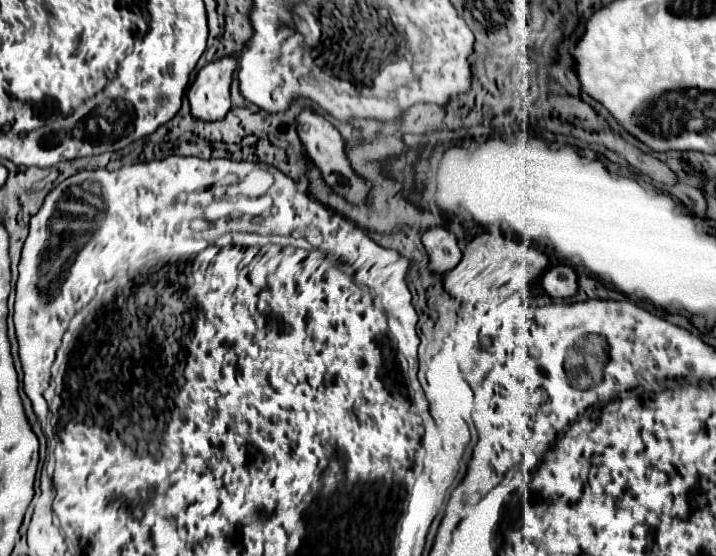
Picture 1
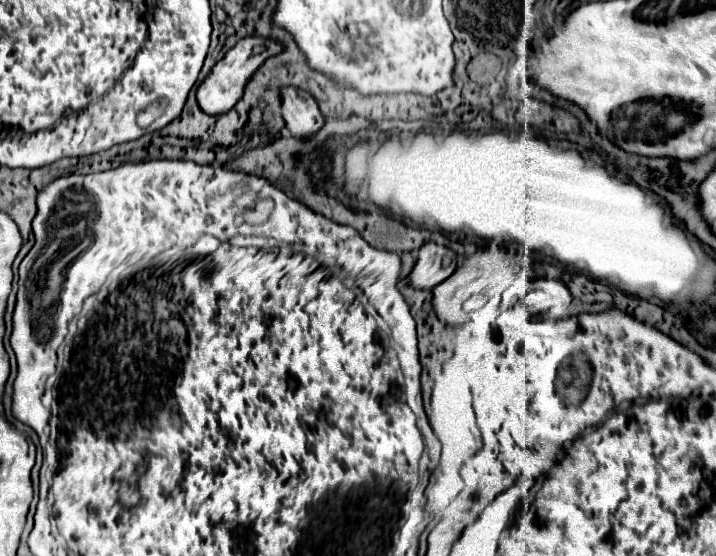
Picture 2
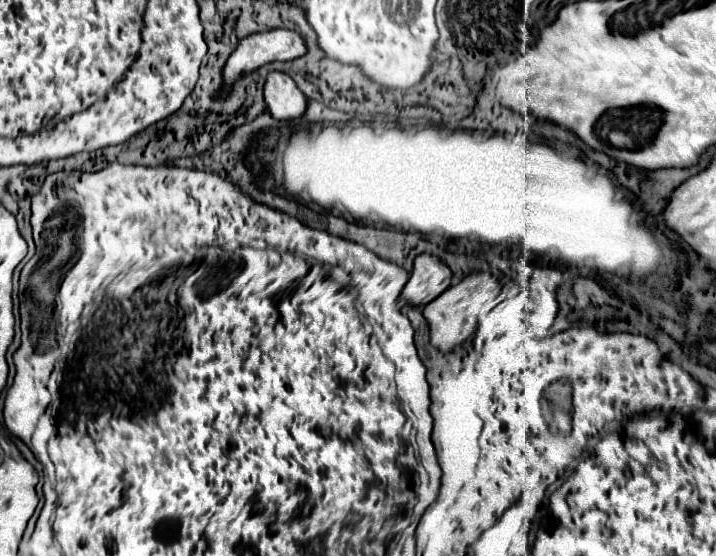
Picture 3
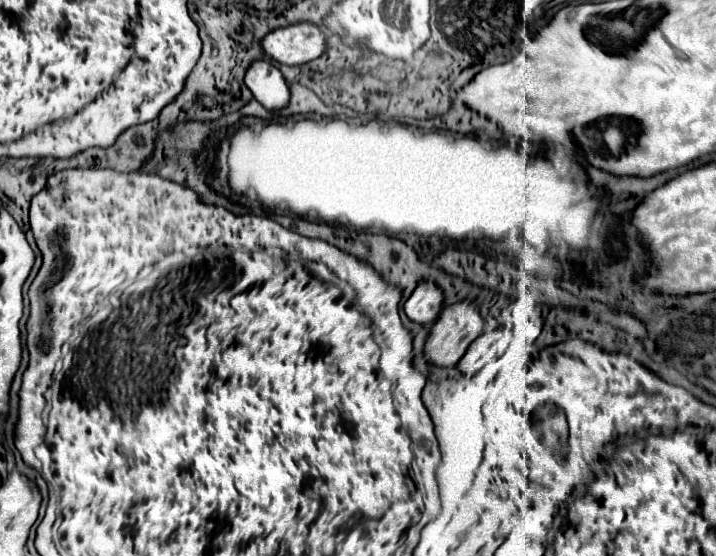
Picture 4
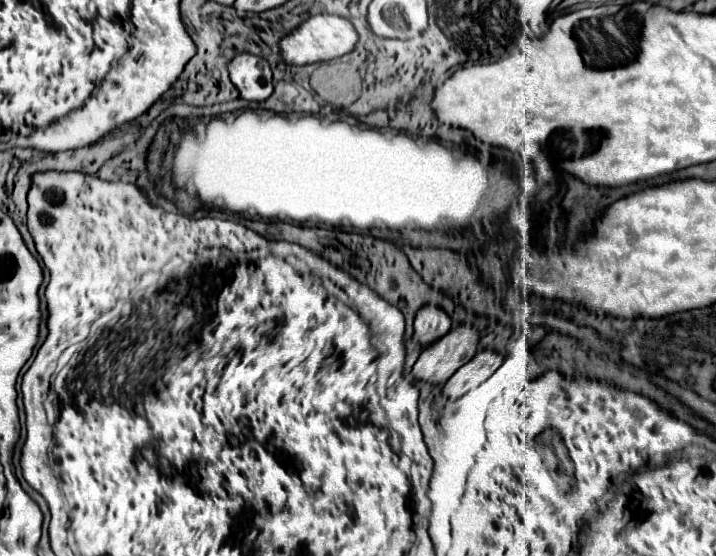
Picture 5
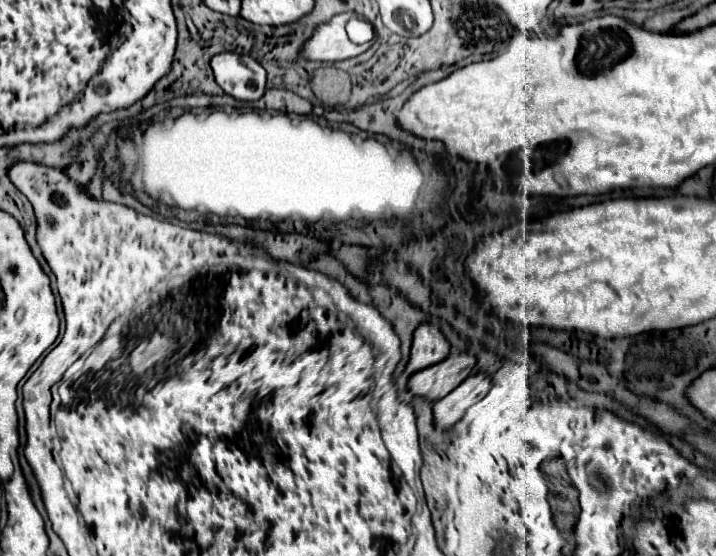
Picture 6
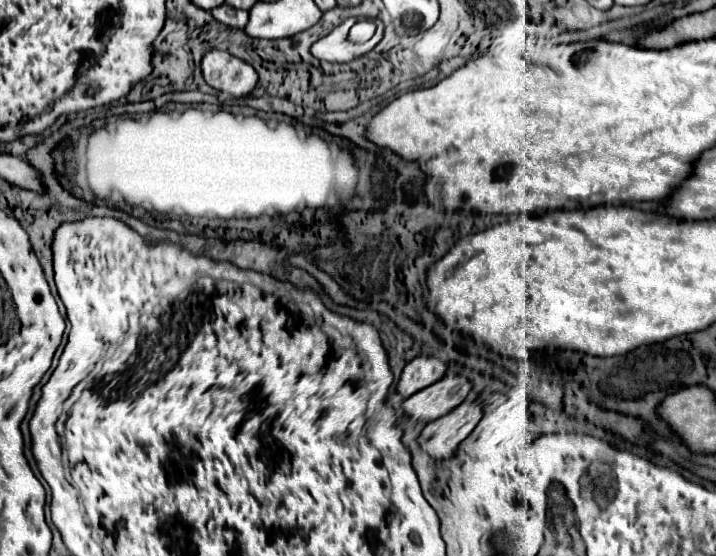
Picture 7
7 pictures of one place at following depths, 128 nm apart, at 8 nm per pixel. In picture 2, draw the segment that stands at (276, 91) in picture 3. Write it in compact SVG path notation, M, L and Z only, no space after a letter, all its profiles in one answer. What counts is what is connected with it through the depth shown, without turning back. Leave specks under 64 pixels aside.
M286 86L280 90L280 96L282 96L282 118L292 136L308 138L322 128L324 116L316 100L308 92L294 86Z

